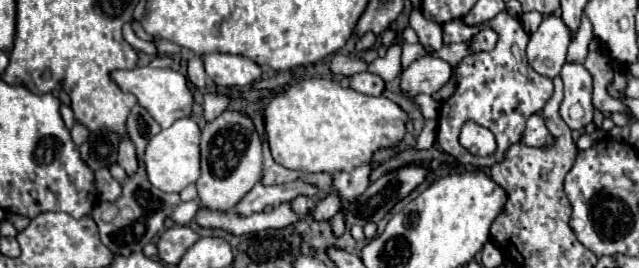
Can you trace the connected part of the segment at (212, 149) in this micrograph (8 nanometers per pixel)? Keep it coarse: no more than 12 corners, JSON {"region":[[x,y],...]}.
{"region":[[250,118],[202,128],[200,202],[232,210],[262,180]]}

